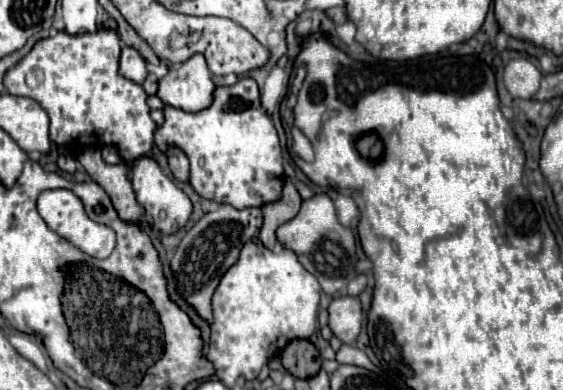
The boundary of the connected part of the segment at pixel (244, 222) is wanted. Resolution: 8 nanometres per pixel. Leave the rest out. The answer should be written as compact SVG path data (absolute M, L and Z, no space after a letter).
M222 204L218 210L208 212L200 218L192 230L182 238L176 254L170 262L174 276L178 278L178 290L190 302L202 318L212 322L212 296L218 288L222 276L230 266L238 262L240 250L244 246L242 238L254 238L262 228L262 210L260 208L232 208L230 204Z

